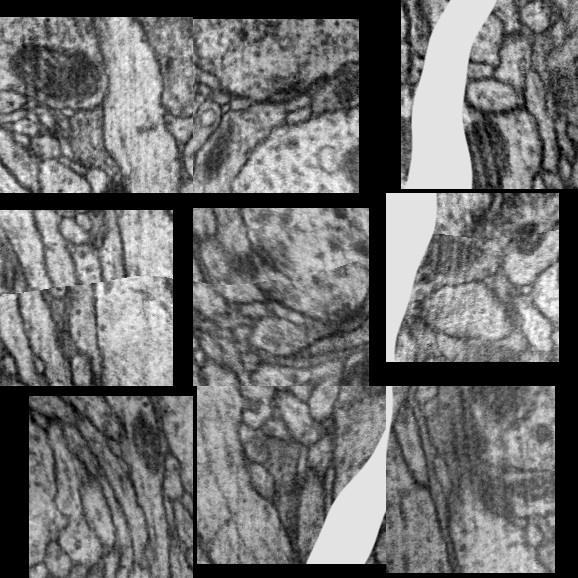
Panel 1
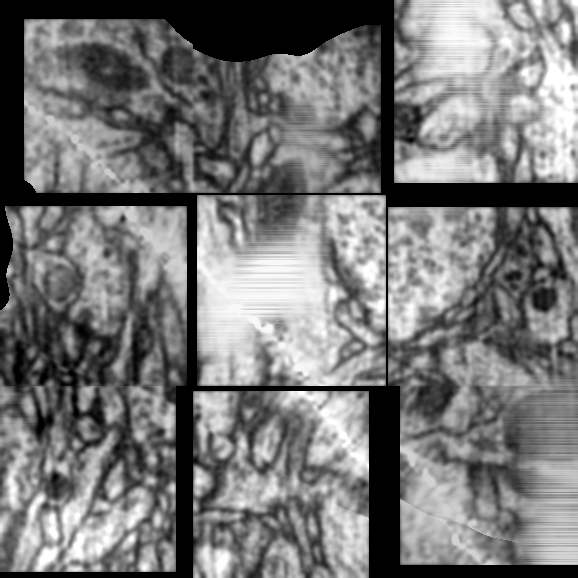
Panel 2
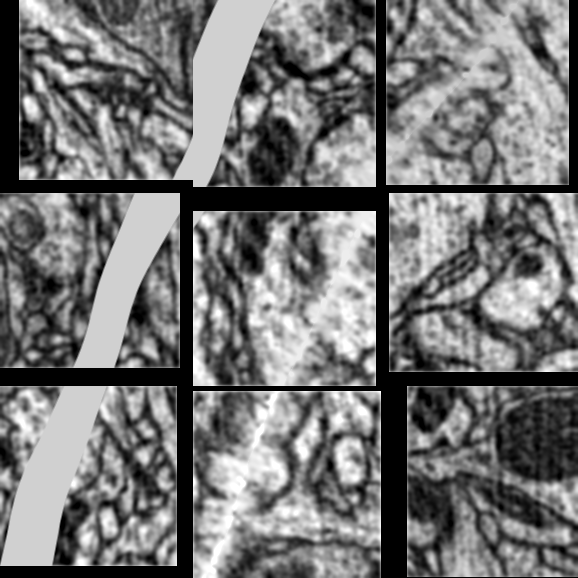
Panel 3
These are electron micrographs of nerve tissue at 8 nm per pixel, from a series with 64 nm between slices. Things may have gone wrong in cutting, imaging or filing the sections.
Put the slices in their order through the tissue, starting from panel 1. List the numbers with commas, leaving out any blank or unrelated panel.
1, 2, 3

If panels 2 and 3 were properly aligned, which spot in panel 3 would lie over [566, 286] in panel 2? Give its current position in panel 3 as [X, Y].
[561, 252]

